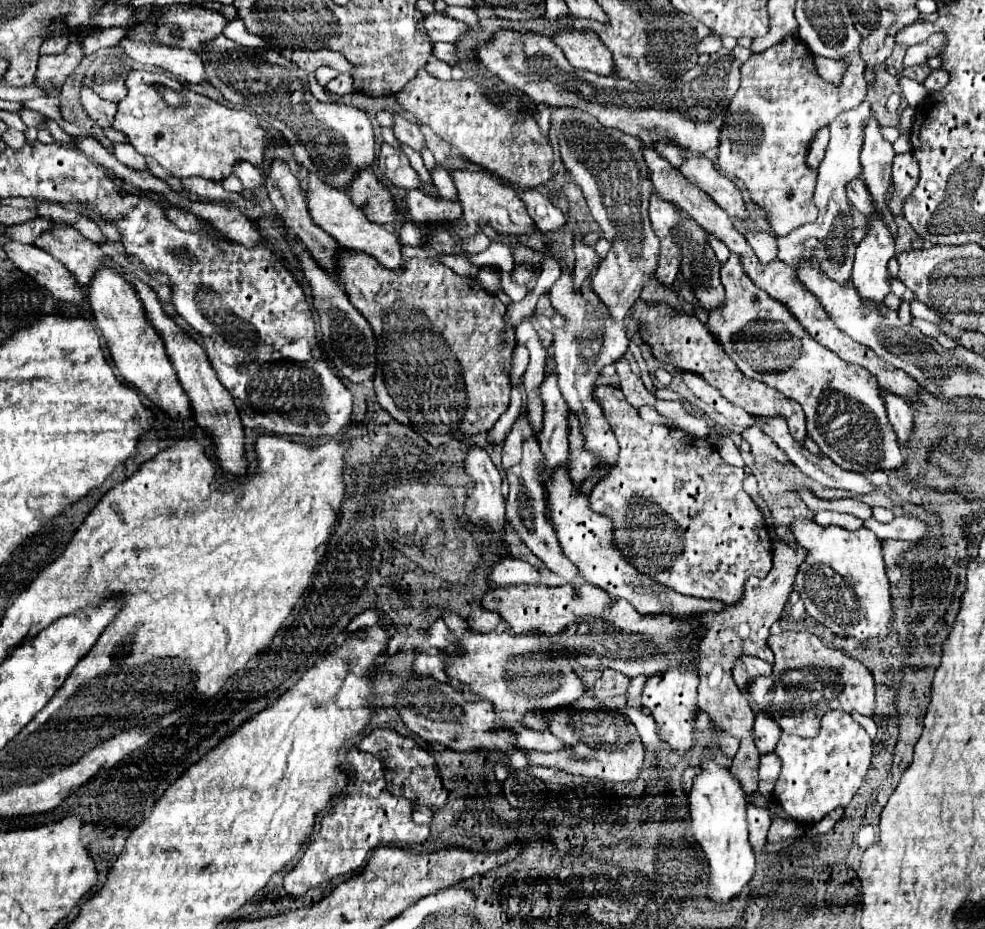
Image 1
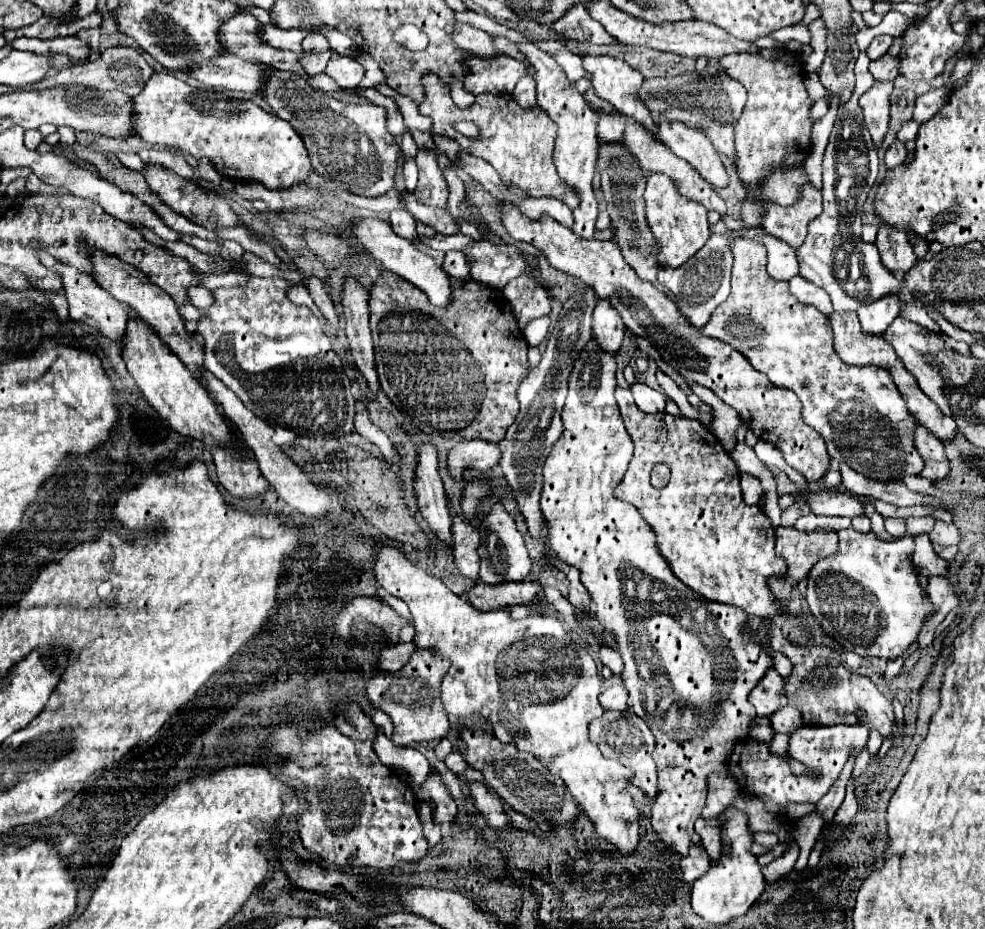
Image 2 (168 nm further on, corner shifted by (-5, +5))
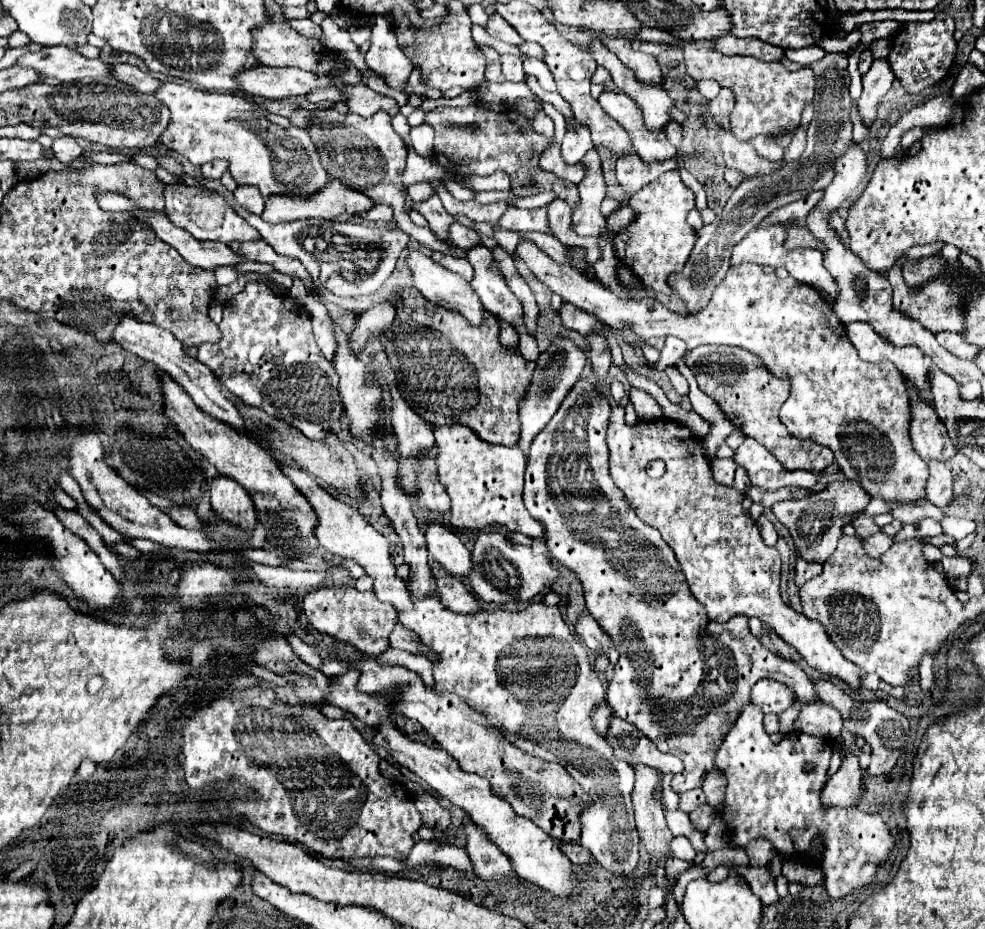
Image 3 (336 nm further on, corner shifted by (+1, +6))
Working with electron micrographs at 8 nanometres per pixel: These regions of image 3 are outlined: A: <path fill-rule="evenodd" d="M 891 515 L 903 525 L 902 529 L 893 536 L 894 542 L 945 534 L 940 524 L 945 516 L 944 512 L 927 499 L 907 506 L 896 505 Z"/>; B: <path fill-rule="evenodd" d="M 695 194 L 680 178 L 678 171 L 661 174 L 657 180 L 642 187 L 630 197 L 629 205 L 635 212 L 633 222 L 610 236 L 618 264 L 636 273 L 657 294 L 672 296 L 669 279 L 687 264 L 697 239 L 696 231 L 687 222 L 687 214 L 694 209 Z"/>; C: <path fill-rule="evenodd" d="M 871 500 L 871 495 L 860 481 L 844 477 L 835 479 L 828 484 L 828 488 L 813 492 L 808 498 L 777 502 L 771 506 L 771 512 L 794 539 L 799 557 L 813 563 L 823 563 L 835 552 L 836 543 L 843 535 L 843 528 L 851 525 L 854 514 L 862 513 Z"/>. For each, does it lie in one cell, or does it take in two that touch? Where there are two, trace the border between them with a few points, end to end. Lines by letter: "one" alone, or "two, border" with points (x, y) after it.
A: two, border (939, 523), (932, 517), (924, 517), (916, 523), (903, 525)
B: one
C: one

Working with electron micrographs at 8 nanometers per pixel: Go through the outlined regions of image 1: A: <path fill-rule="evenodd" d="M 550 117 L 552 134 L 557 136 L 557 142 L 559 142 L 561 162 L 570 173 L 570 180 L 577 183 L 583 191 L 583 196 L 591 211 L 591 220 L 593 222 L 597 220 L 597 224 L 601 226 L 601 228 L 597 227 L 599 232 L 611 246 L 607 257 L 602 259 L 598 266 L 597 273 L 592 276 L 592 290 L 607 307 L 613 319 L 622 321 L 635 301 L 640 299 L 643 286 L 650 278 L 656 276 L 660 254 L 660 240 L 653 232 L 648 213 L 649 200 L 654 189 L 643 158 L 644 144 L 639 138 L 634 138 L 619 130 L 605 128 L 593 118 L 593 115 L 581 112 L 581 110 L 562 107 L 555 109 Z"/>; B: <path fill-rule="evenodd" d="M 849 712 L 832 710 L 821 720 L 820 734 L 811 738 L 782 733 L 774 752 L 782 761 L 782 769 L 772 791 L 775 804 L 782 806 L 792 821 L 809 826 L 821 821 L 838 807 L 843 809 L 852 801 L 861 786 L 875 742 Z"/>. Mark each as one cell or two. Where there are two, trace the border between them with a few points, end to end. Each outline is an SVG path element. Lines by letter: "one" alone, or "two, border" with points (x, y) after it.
A: one
B: one

